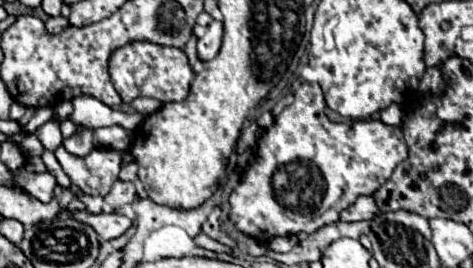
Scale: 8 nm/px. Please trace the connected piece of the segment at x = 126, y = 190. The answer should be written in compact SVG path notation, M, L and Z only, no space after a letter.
M118 179L114 184L114 190L112 190L112 200L106 200L106 204L110 208L118 210L126 204L132 204L136 198L138 198L138 190L136 190L134 183Z

